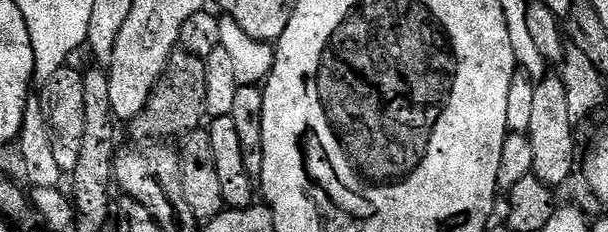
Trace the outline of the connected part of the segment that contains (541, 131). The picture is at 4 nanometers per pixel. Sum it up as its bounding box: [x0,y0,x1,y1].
[528,74,576,186]

